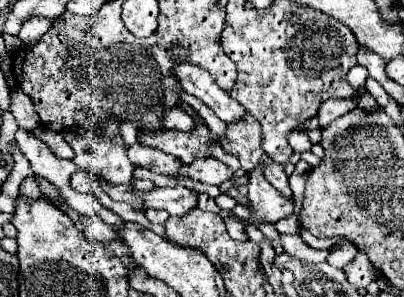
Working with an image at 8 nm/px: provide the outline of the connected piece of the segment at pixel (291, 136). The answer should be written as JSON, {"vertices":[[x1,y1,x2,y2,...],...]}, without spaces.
{"vertices":[[293,130,288,134,288,142,293,149,301,148,304,145,304,152,309,151,312,147,309,137,305,132]]}

